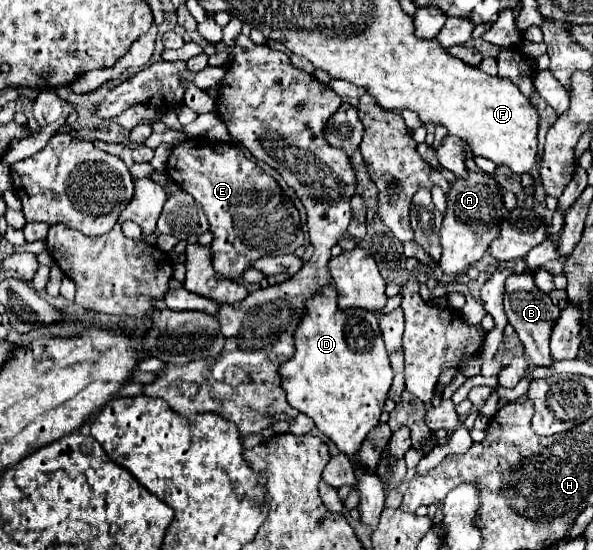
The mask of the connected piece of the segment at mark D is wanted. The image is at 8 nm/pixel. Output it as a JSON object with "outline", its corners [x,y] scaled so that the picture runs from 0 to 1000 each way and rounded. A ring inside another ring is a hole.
{"outline":[[[553,518],[519,551],[519,565],[499,598],[496,616],[499,642],[486,660],[479,660],[479,667],[472,667],[476,707],[482,711],[486,733],[519,755],[530,773],[597,842],[607,893],[604,929],[610,951],[631,965],[648,925],[651,896],[641,867],[607,845],[600,827],[617,791],[637,776],[661,700],[661,667],[634,573],[607,562],[573,565],[567,555],[567,525]]]}

